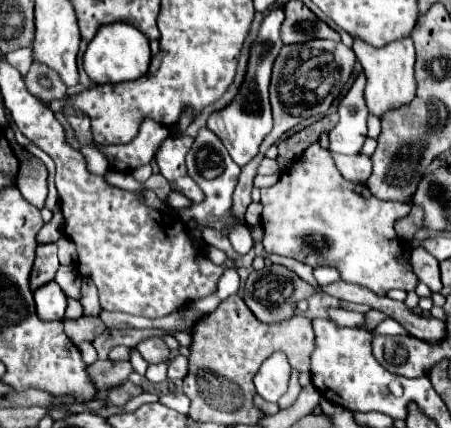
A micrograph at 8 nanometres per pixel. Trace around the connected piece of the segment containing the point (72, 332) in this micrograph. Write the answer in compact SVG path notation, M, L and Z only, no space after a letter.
M83 315L83 317L73 319L73 321L63 319L63 327L75 345L79 345L83 341L93 341L97 335L101 335L105 331L103 321L99 317L93 317L93 315Z

